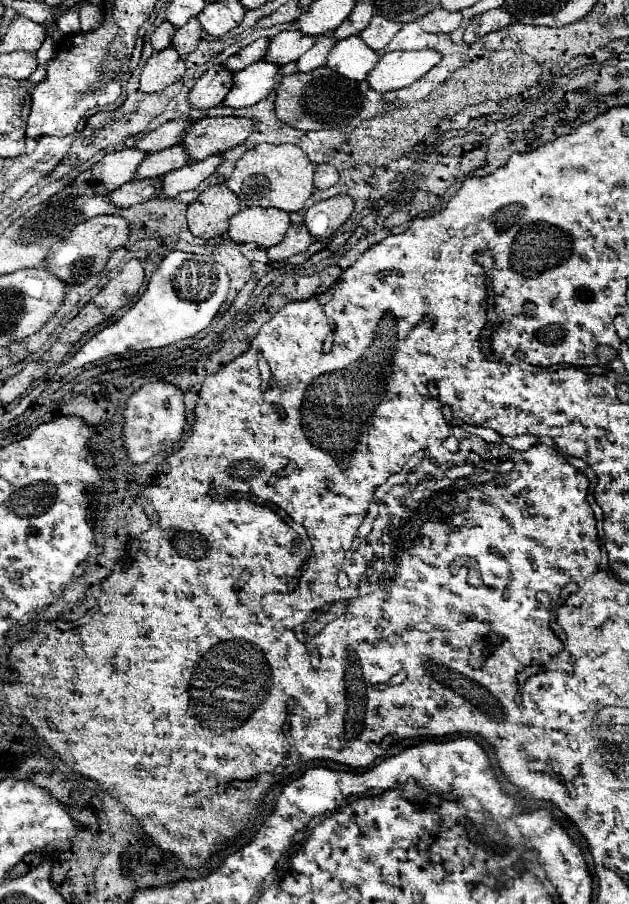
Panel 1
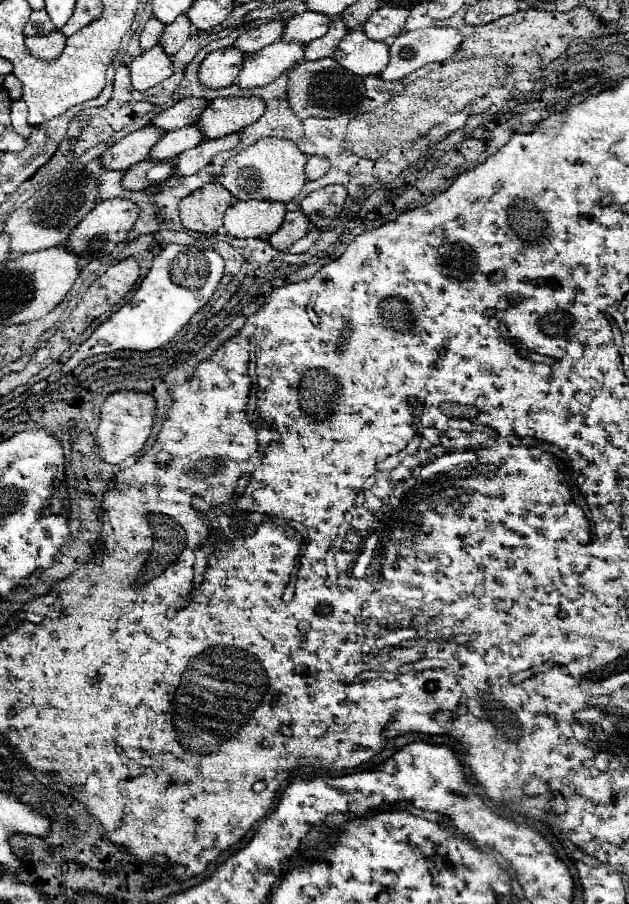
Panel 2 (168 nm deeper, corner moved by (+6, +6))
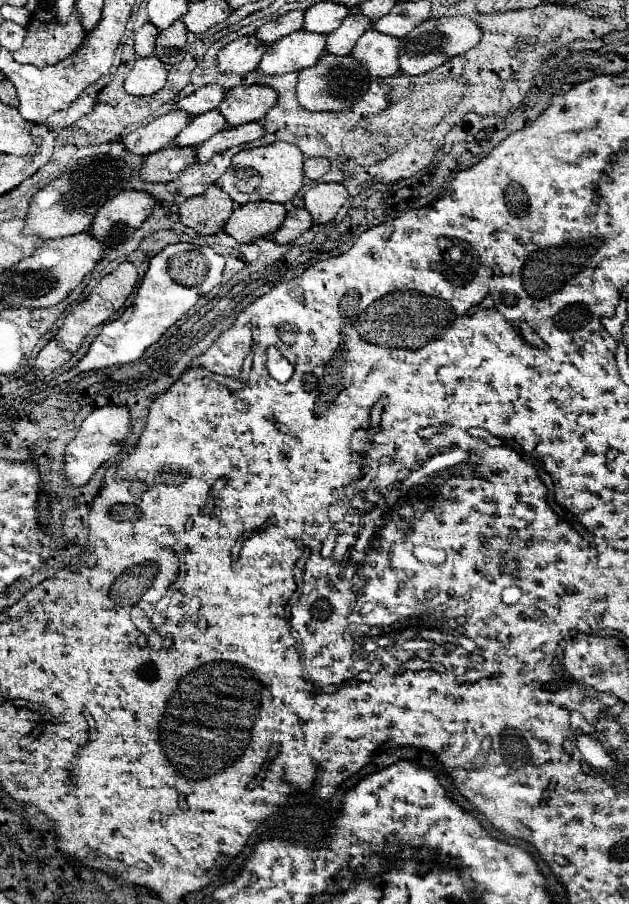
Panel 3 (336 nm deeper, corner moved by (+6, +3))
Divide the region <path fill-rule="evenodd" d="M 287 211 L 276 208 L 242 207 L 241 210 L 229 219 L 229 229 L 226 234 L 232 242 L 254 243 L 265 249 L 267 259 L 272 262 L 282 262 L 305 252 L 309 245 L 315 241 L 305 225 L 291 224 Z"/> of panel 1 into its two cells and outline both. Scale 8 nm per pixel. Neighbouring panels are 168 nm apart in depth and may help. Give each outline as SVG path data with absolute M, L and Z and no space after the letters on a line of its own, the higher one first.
M242 207L229 219L226 236L237 244L254 243L266 250L281 243L286 236L291 225L288 214L276 208Z
M291 224L282 242L266 249L267 259L272 262L285 261L305 252L314 241L305 225Z

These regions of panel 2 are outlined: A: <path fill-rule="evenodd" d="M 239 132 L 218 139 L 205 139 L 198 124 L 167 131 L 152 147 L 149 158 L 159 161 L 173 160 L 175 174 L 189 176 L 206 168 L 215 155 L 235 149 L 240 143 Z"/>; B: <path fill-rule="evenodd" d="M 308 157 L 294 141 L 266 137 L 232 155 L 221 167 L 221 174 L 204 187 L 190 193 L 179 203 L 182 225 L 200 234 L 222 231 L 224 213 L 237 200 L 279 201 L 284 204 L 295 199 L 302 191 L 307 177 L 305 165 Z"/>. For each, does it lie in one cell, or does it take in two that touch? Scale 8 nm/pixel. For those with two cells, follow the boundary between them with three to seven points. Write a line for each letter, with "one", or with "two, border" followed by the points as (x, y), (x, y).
A: two, border (203, 140), (182, 151), (174, 160)
B: two, border (215, 180), (226, 190), (236, 200)

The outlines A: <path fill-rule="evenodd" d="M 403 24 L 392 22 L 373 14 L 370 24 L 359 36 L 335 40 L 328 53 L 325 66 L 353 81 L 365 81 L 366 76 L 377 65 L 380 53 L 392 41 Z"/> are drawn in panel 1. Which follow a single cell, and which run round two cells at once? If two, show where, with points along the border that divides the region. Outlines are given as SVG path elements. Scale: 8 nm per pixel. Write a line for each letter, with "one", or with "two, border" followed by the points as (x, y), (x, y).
A: two, border (359, 35), (372, 49), (379, 53)

